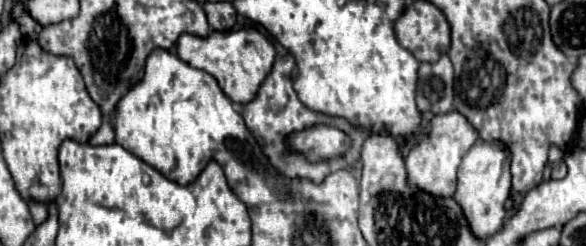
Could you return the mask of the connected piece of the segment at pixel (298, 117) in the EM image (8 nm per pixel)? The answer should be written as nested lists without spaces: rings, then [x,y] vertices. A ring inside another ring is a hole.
[[[286,54],[282,58],[278,58],[272,66],[272,72],[268,74],[268,78],[262,82],[256,98],[244,106],[244,122],[248,124],[248,130],[256,136],[256,140],[260,140],[260,146],[264,148],[264,154],[268,156],[268,162],[274,168],[280,168],[280,172],[284,172],[284,176],[304,176],[310,180],[324,180],[324,176],[328,176],[328,172],[340,170],[340,168],[350,168],[358,158],[360,158],[360,144],[364,142],[366,134],[362,134],[360,128],[348,124],[344,118],[332,118],[326,114],[318,114],[308,110],[296,96],[294,88],[292,88],[292,74],[296,70],[296,60],[294,56]],[[314,126],[334,126],[342,132],[346,132],[352,140],[350,148],[346,154],[330,158],[330,160],[320,160],[320,162],[310,162],[304,154],[300,152],[290,152],[288,150],[288,136],[314,128]]]

